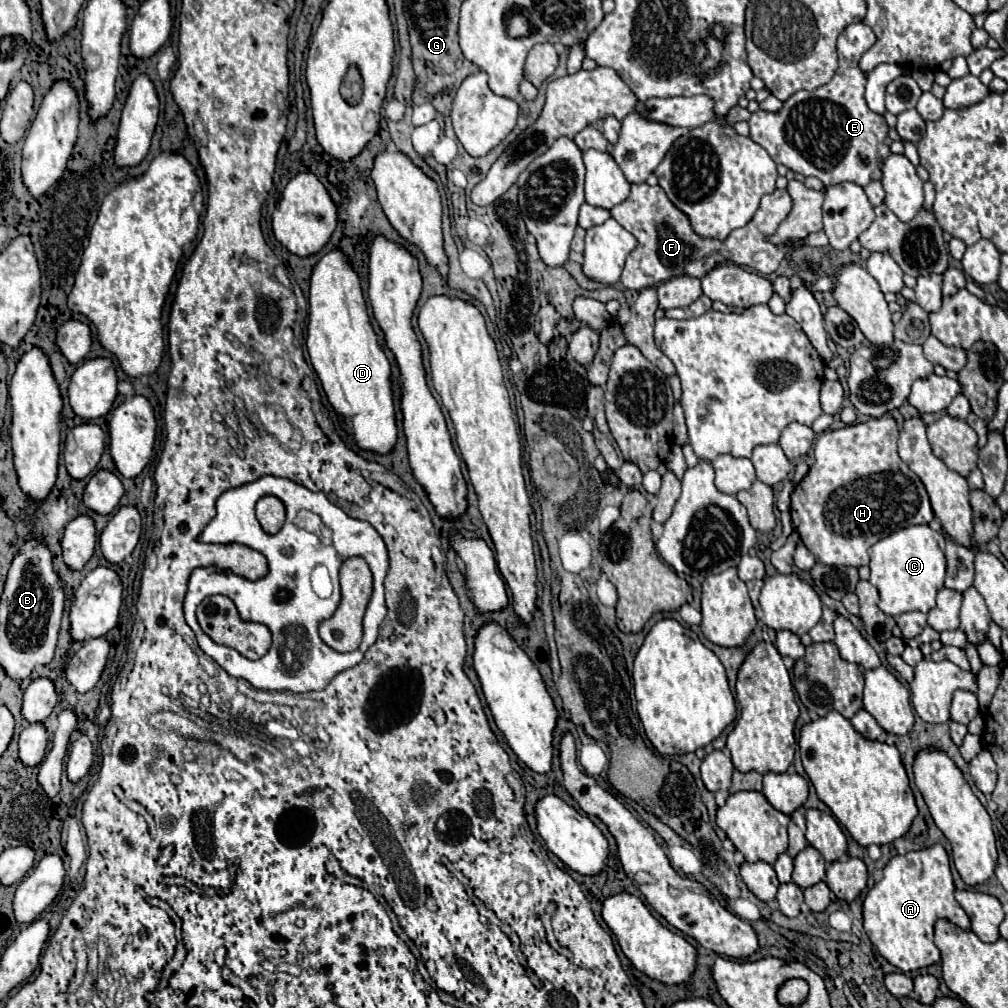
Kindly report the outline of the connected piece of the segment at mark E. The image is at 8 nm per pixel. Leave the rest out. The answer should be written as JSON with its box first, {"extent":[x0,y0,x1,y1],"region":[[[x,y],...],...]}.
{"extent":[750,23,890,187],"region":[[[864,23],[848,25],[838,37],[838,69],[830,83],[814,91],[798,91],[776,113],[756,111],[750,117],[750,137],[762,145],[774,163],[782,163],[788,169],[814,175],[826,187],[852,181],[868,185],[868,181],[880,179],[880,161],[888,157],[890,149],[884,145],[888,125],[882,115],[868,109],[864,99],[866,75],[860,69],[860,57],[874,45],[876,35]]]}

